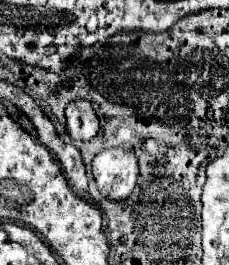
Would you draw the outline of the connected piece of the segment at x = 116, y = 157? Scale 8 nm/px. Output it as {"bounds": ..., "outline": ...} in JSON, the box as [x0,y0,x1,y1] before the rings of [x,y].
{"bounds":[91,147,137,201],"outline":[[[115,147],[101,151],[93,163],[91,173],[97,189],[111,201],[125,201],[137,183],[137,159],[131,151]]]}

